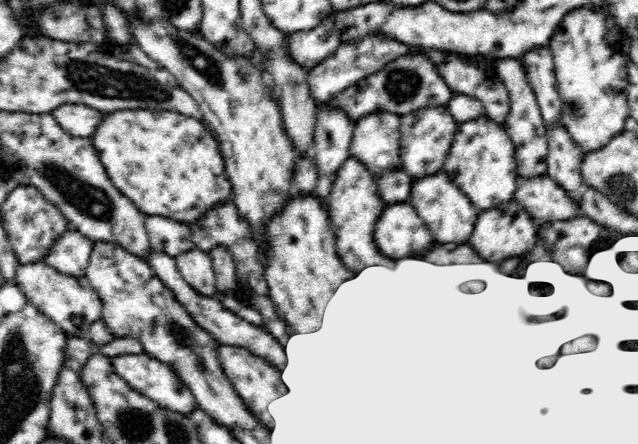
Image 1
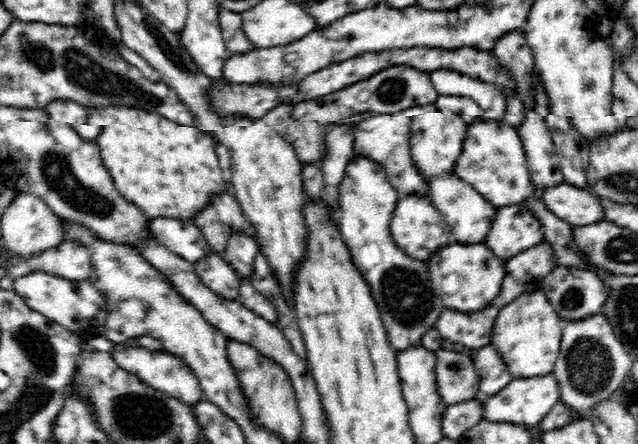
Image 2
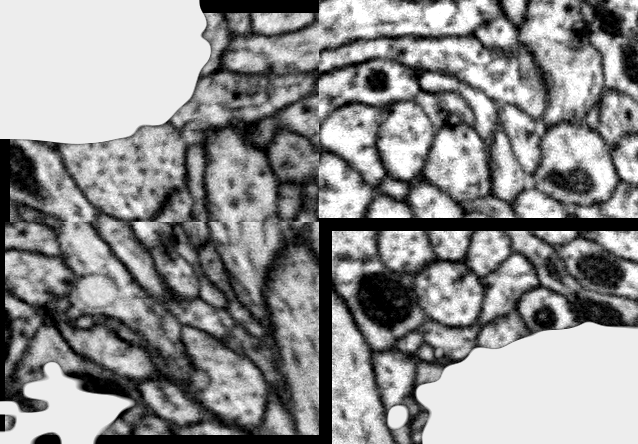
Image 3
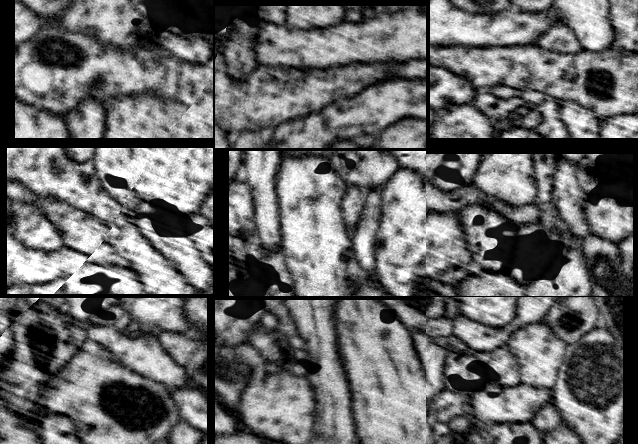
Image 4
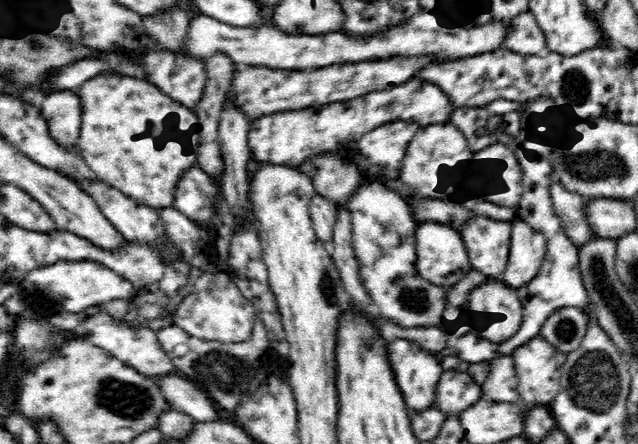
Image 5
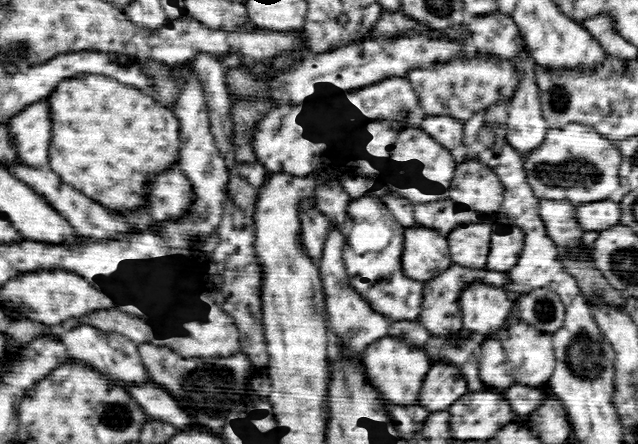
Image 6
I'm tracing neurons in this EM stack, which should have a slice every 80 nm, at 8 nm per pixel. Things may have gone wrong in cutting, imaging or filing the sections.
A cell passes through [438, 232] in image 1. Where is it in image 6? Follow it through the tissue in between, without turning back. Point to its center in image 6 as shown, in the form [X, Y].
[470, 246]

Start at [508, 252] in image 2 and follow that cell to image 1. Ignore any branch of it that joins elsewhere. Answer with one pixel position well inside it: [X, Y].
[505, 232]

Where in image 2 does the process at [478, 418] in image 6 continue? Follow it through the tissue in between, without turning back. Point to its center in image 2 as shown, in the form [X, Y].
[525, 402]

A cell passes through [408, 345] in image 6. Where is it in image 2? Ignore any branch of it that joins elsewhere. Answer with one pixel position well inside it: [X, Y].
[416, 366]

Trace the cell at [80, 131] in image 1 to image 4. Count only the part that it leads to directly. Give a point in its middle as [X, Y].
[87, 125]

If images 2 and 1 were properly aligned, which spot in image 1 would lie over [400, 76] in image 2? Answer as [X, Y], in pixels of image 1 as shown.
[411, 75]

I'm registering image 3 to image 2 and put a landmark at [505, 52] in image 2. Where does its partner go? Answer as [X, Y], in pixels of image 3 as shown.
[492, 47]

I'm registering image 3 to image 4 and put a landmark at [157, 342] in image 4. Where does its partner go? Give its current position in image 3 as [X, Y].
[108, 329]

